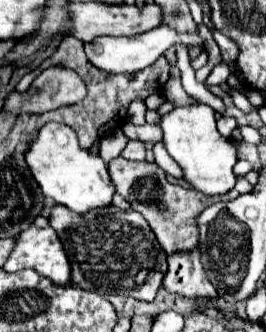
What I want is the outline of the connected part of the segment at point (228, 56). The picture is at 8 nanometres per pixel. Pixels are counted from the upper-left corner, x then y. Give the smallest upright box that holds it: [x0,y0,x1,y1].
[212,31,240,63]

